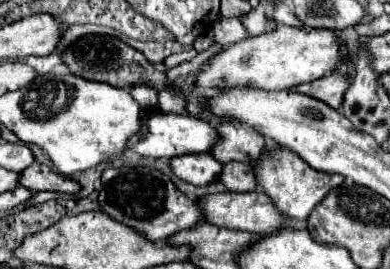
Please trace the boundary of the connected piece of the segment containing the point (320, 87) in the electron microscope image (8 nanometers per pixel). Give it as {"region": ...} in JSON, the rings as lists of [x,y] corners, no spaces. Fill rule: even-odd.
{"region":[[[330,73],[328,77],[322,77],[318,81],[312,83],[302,83],[296,85],[294,91],[314,97],[326,105],[330,105],[332,109],[338,109],[342,105],[342,97],[348,89],[348,77],[342,77],[340,73]]]}

